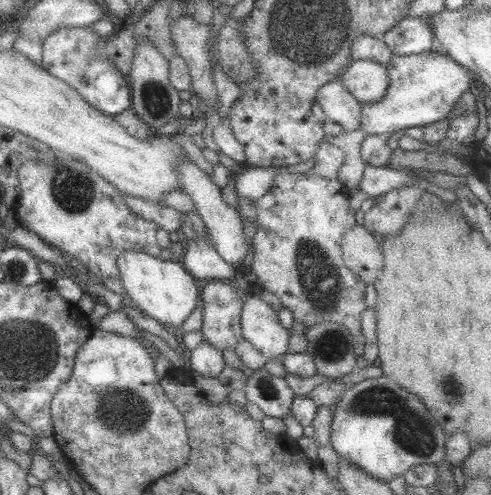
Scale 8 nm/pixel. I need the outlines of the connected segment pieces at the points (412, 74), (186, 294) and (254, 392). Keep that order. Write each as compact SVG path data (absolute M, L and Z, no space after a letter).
M432 50L406 56L393 54L385 65L390 76L386 95L374 104L362 104L359 129L370 135L395 133L412 126L424 127L425 124L446 119L453 112L452 108L460 96L469 93L472 83L470 71L464 65L458 64L448 55Z
M124 251L117 259L119 278L132 305L138 306L144 315L162 323L170 330L182 323L200 305L200 288L196 277L186 270L181 260L162 260L144 252Z
M264 366L254 369L254 373L247 377L243 390L247 400L254 402L266 415L282 420L291 413L296 396L284 377L270 374Z

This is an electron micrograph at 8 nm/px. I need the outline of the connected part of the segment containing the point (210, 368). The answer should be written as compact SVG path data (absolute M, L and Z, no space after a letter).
M206 340L192 351L187 351L187 364L194 374L208 376L208 378L217 378L226 366L222 351Z

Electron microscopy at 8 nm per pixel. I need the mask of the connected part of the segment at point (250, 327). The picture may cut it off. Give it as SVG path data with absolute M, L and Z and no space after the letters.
M256 292L243 303L241 327L243 338L270 361L276 360L288 350L288 342L293 333L280 323L278 309L260 300Z

